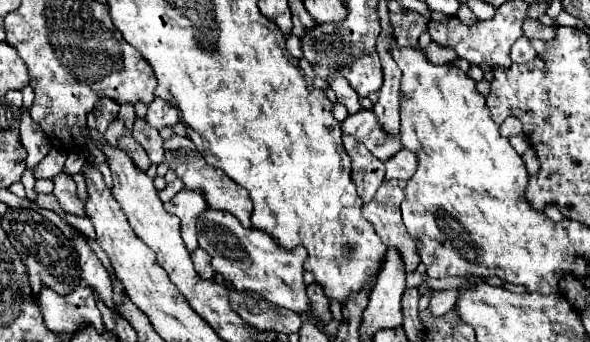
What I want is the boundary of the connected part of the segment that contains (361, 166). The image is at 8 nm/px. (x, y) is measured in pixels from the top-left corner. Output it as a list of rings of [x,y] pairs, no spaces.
[[[343,135],[343,143],[345,143],[347,155],[351,157],[353,183],[357,185],[357,193],[363,199],[363,203],[367,203],[373,199],[375,191],[381,187],[385,179],[383,163],[377,157],[373,157],[371,151],[355,137]]]

